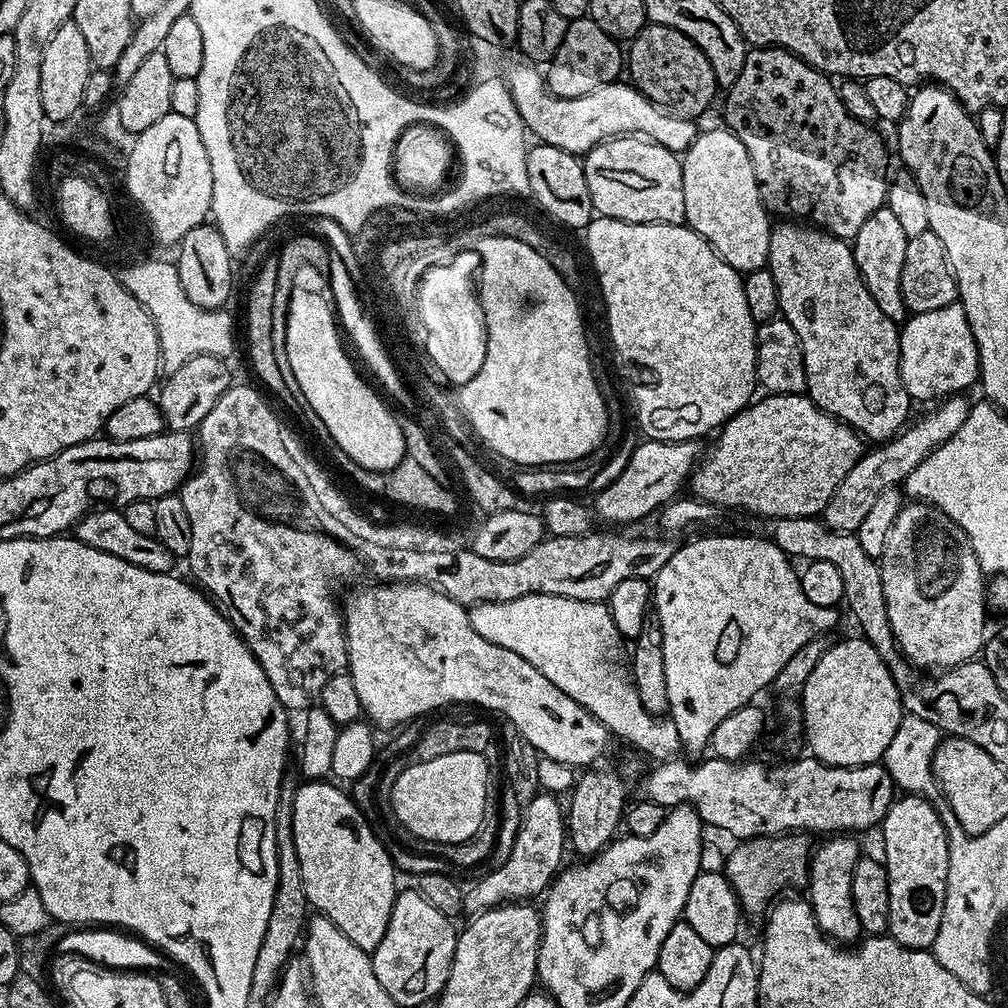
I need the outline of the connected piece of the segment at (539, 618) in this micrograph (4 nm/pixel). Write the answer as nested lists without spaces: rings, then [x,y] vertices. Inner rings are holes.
[[[530,594],[510,602],[475,605],[468,617],[486,638],[486,642],[514,650],[534,670],[546,674],[562,694],[570,694],[598,722],[608,727],[613,737],[621,736],[640,752],[653,756],[653,761],[671,760],[681,751],[678,730],[670,718],[651,716],[638,702],[636,687],[629,673],[620,665],[622,637],[607,603],[579,600],[550,594]]]

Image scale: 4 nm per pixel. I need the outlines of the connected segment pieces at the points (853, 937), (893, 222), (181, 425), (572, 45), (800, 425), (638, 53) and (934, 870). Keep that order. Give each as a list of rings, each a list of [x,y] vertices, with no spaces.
[[[832,834],[820,849],[810,856],[807,899],[812,906],[812,916],[818,922],[820,931],[833,941],[848,946],[861,939],[862,933],[858,914],[854,914],[854,898],[850,894],[850,882],[854,878],[854,866],[860,861],[862,849],[859,839],[848,834]]]
[[[886,206],[874,210],[862,230],[851,241],[854,262],[862,274],[862,282],[866,282],[866,290],[870,290],[870,298],[893,320],[897,326],[903,325],[909,315],[907,306],[902,302],[902,262],[906,258],[906,242],[908,236],[902,231],[898,217]]]
[[[198,354],[198,358],[190,358],[190,362],[182,362],[178,370],[167,373],[163,377],[158,388],[158,393],[160,392],[158,403],[167,431],[191,433],[199,429],[202,418],[210,414],[214,402],[218,402],[218,398],[222,398],[222,394],[226,394],[226,390],[234,383],[234,377],[228,373],[228,363],[227,359],[218,356]]]
[[[585,18],[571,21],[566,30],[566,38],[562,38],[562,46],[558,46],[558,54],[546,68],[548,91],[554,96],[578,98],[582,94],[590,94],[590,90],[598,86],[613,83],[619,77],[616,75],[622,72],[620,48],[621,45],[598,30],[592,20]]]
[[[806,394],[761,397],[719,429],[716,445],[692,470],[691,495],[721,509],[741,508],[776,520],[819,517],[838,490],[838,482],[864,455],[865,441],[850,425],[823,412]]]
[[[648,24],[629,48],[632,49],[626,52],[626,72],[632,75],[631,83],[647,100],[672,115],[700,118],[718,95],[714,70],[710,70],[706,54],[686,34],[678,34],[678,30],[661,24]]]
[[[904,794],[900,797],[893,799],[882,825],[882,863],[890,878],[890,922],[887,935],[904,948],[928,950],[938,935],[946,901],[947,832],[933,801],[920,795]]]

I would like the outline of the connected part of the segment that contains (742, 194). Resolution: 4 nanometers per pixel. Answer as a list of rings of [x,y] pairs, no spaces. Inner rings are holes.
[[[719,127],[709,132],[701,131],[682,153],[682,194],[686,198],[684,218],[687,227],[696,231],[735,272],[747,274],[767,265],[774,224],[758,194],[758,182],[754,178],[750,154],[746,154],[746,146],[742,146],[742,142],[738,142],[736,135],[727,127]]]

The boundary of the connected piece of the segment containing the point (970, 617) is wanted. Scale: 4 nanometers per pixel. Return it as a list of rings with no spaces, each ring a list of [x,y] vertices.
[[[923,502],[905,503],[894,518],[886,550],[878,561],[886,614],[900,655],[920,670],[943,670],[977,659],[986,643],[984,632],[986,574],[966,538],[966,534],[942,510]]]

